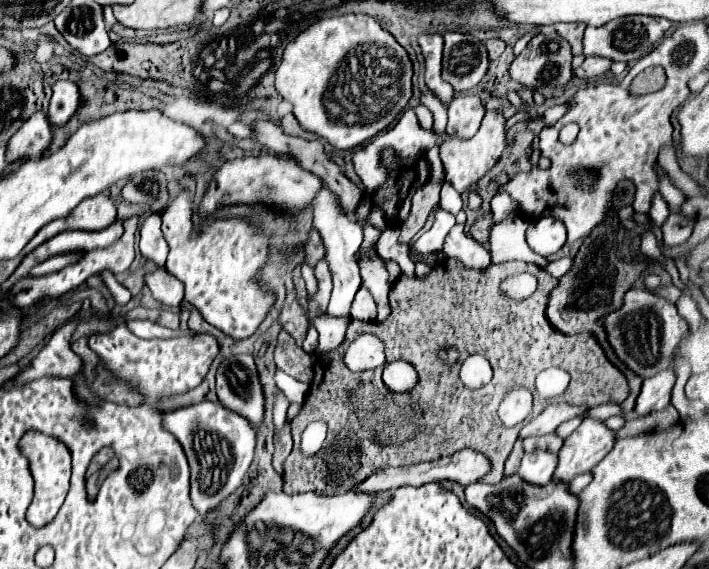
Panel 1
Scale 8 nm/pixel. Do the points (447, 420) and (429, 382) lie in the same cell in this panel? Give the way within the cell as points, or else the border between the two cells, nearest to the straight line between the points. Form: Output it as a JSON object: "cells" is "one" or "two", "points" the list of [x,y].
{"cells":"one","points":[[430,404]]}

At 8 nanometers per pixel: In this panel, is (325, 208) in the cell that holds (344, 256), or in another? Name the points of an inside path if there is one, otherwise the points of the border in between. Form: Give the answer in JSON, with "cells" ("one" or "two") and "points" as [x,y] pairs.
{"cells":"one","points":[[335,233]]}

